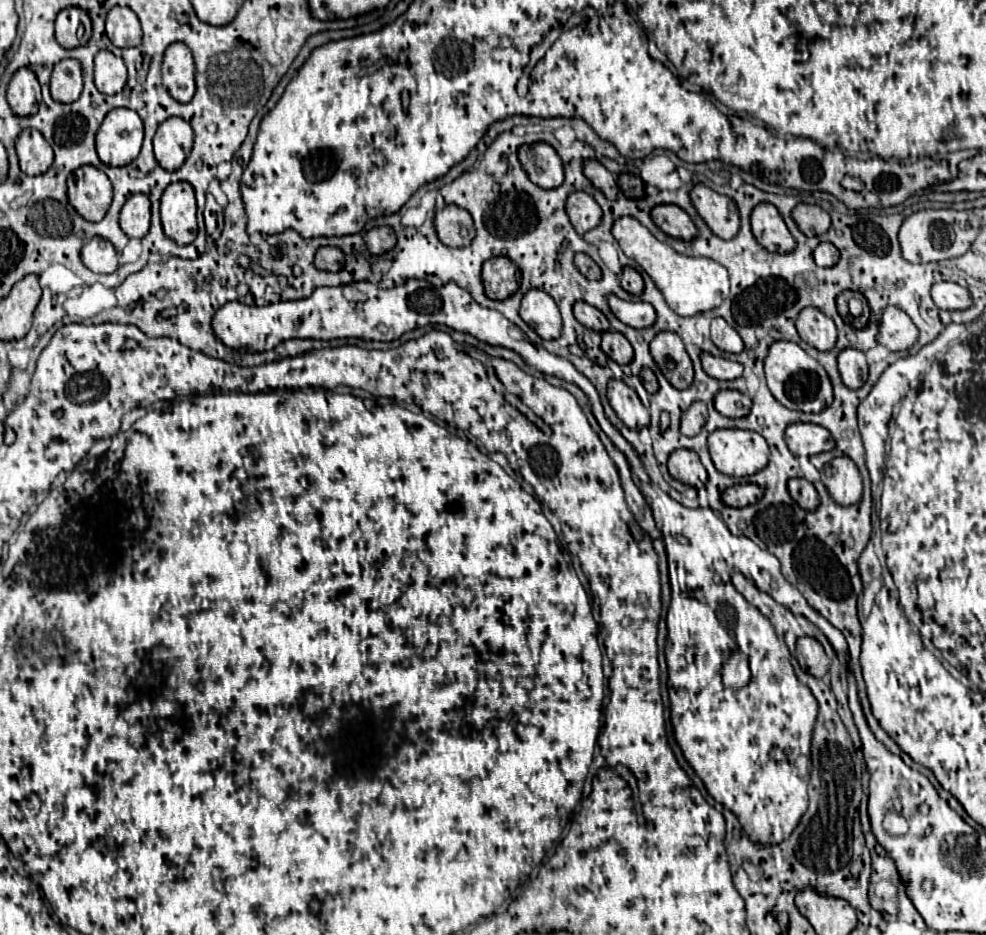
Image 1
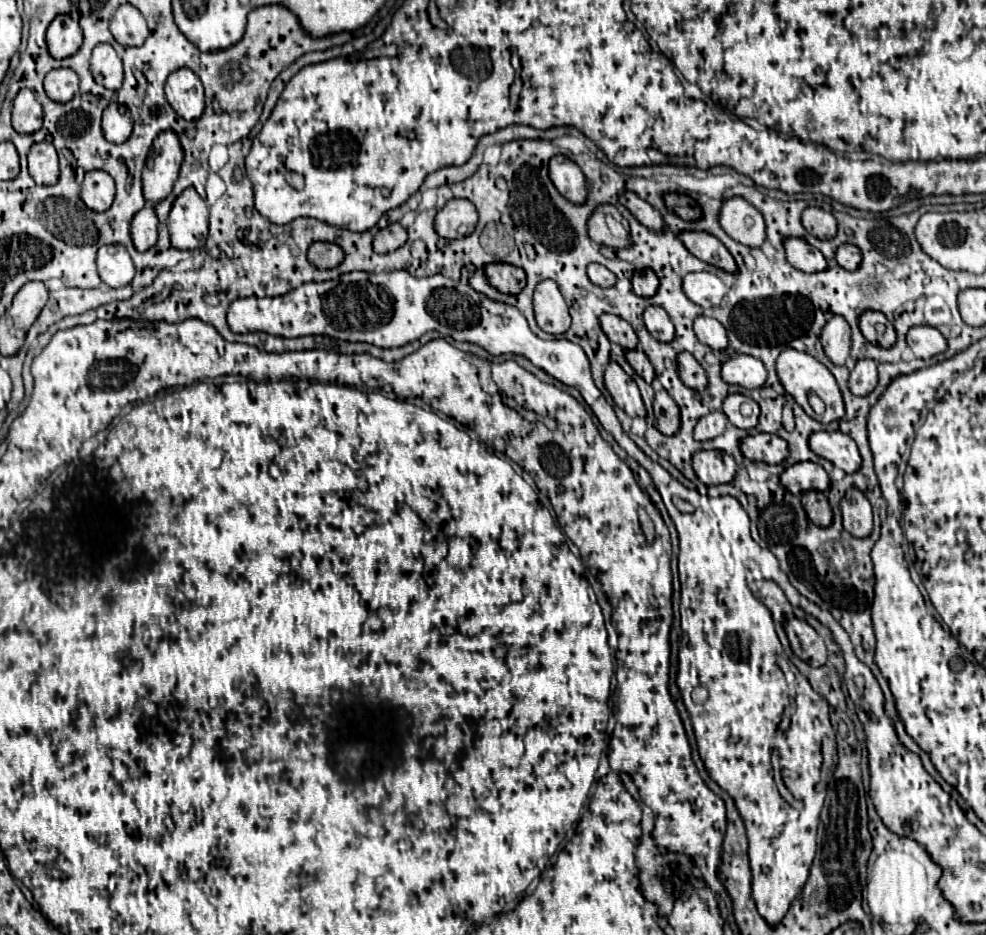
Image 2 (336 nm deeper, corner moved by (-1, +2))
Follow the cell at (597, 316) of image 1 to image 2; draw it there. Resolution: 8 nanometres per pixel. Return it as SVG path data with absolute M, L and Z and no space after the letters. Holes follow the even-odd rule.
M602 314L600 316L600 326L604 330L604 334L610 338L610 342L616 342L618 346L630 350L630 348L636 348L638 344L638 338L636 338L636 332L632 330L632 326L622 320L620 316L614 316L614 314Z

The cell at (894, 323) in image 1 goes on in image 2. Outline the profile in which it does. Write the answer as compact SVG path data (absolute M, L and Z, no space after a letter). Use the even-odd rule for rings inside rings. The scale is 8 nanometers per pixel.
M914 326L906 334L906 344L912 348L916 358L932 358L946 350L944 336L932 326Z

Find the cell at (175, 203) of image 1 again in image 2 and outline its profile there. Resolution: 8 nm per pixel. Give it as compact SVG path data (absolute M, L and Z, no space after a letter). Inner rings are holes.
M186 188L174 200L168 230L172 246L178 250L198 250L208 236L208 208L194 188Z

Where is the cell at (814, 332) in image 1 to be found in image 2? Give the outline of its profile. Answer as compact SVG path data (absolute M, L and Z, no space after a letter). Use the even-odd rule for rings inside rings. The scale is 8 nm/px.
M832 316L820 334L826 356L834 364L844 364L850 356L850 326L842 316Z

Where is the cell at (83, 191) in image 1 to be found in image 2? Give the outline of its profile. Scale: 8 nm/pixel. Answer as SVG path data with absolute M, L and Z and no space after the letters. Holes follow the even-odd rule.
M104 170L86 172L80 188L80 198L94 212L106 212L114 200L114 180Z

